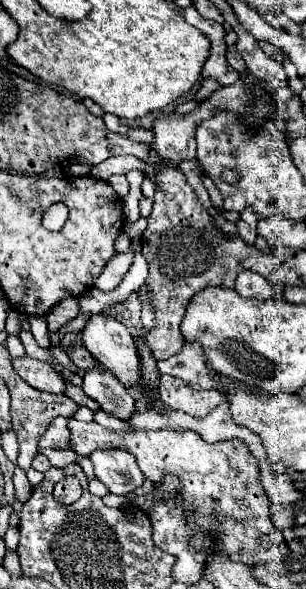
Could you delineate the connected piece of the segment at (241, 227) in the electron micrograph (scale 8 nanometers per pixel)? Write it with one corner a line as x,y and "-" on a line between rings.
246,208
246,212
240,214
240,220
238,220
238,236
242,236
242,240
246,244
254,244
256,240
256,224
258,224
258,216
254,216
254,212
250,212
250,208

